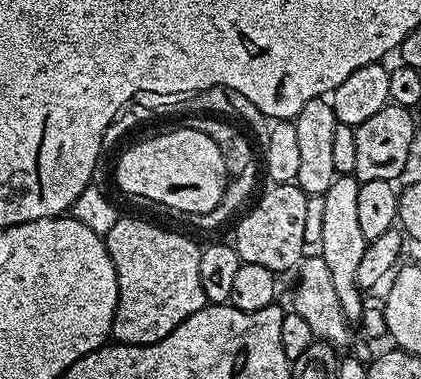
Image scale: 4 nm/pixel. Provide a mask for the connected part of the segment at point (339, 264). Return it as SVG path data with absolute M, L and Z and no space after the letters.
M337 175L336 180L322 196L322 241L318 245L318 255L325 259L338 293L342 313L348 321L359 321L365 296L357 285L358 264L362 253L366 253L368 239L362 237L362 224L358 221L358 189L361 182L355 175Z

